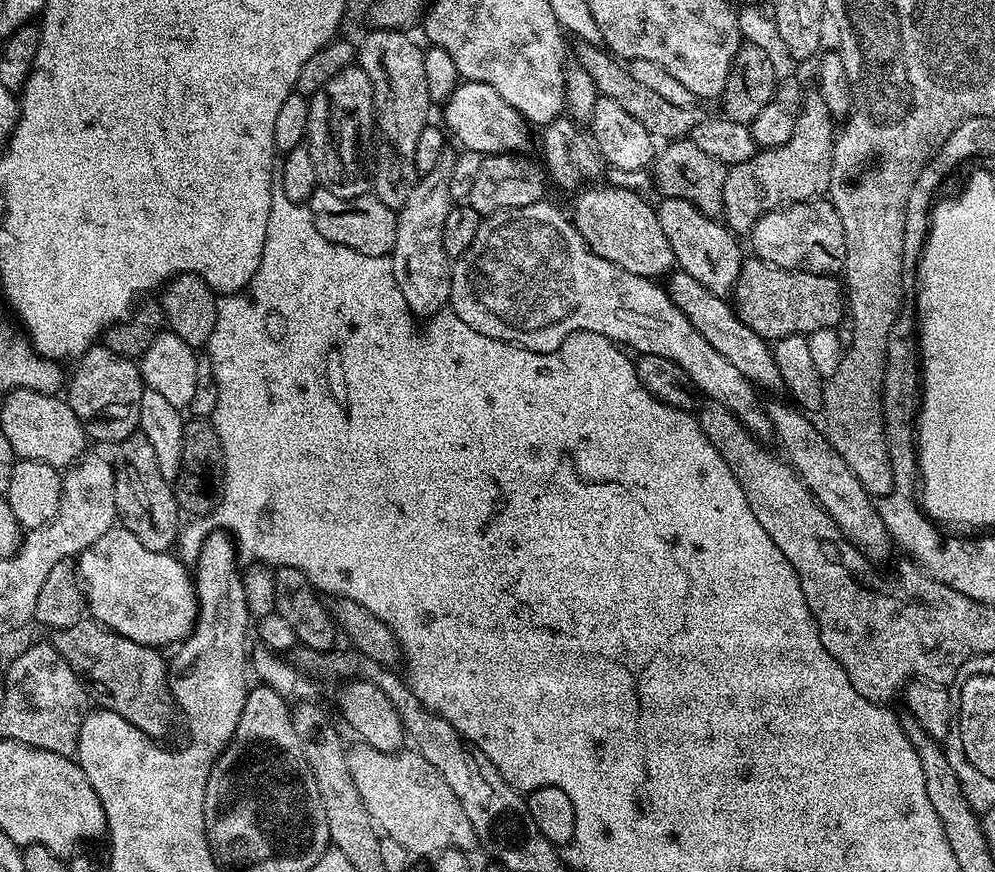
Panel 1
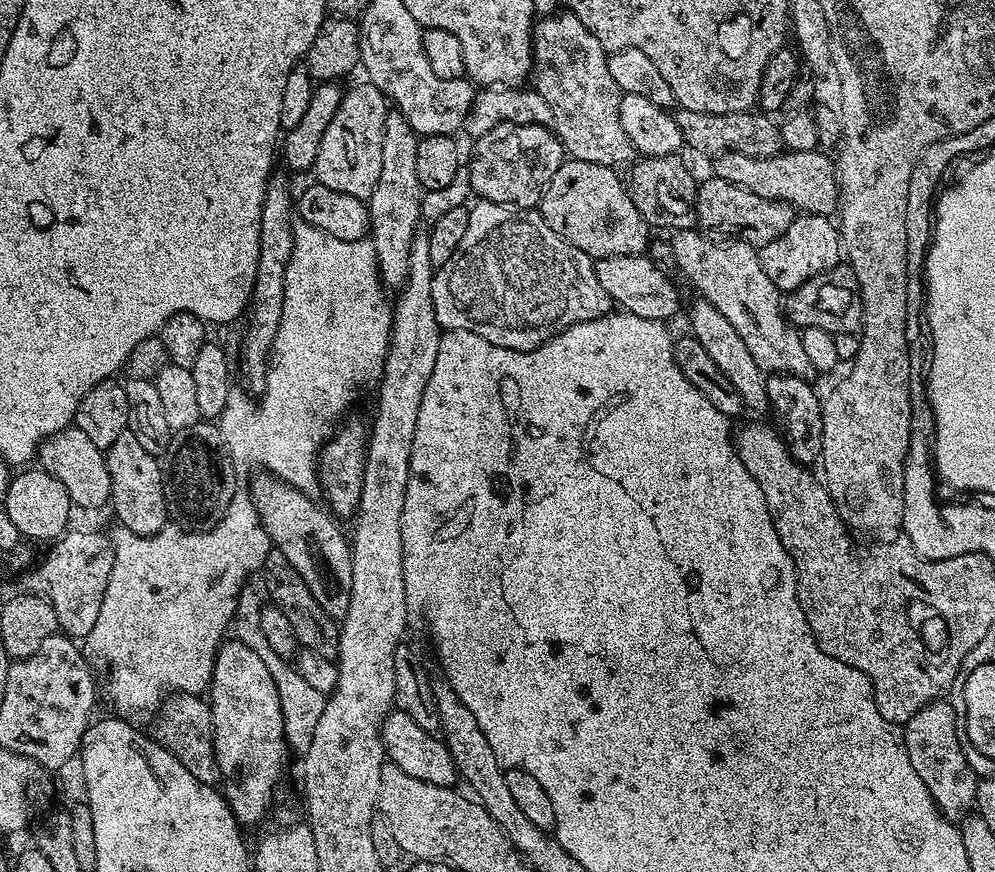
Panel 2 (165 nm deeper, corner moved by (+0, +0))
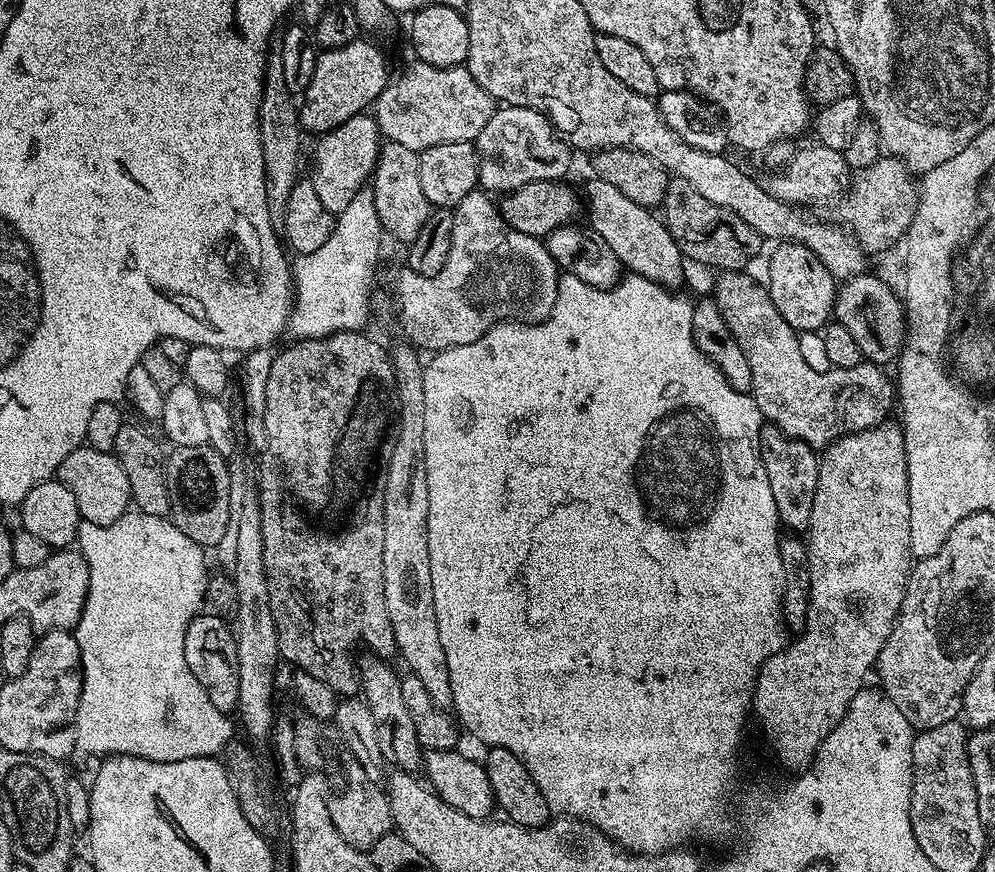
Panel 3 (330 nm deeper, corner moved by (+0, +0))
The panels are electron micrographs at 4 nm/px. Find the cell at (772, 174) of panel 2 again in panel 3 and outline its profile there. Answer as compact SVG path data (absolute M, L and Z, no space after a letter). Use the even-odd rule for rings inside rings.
M887 154L881 155L874 166L859 169L847 189L848 196L848 221L846 227L865 253L884 252L887 248L892 248L896 243L903 241L907 237L910 226L914 222L916 213L916 203L920 201L917 177L907 168L906 165L895 156Z

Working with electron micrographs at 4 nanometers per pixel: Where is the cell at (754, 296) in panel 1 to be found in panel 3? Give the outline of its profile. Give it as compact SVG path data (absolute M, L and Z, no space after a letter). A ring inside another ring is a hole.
M861 274L849 276L839 285L834 309L835 323L846 326L858 342L858 350L865 361L888 366L895 361L906 343L908 321L903 299L884 280L876 276Z

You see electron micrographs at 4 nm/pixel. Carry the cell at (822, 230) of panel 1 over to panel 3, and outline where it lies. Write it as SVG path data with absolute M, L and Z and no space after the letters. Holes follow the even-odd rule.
M780 242L775 245L772 257L768 260L768 280L766 287L778 314L790 322L797 332L820 332L833 319L836 307L838 281L822 266L822 262L810 250L801 244Z

